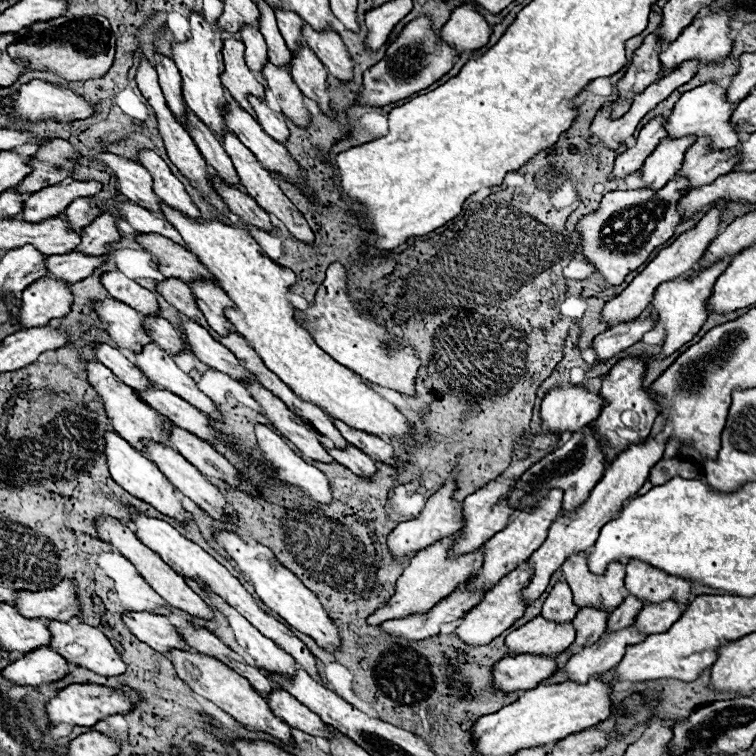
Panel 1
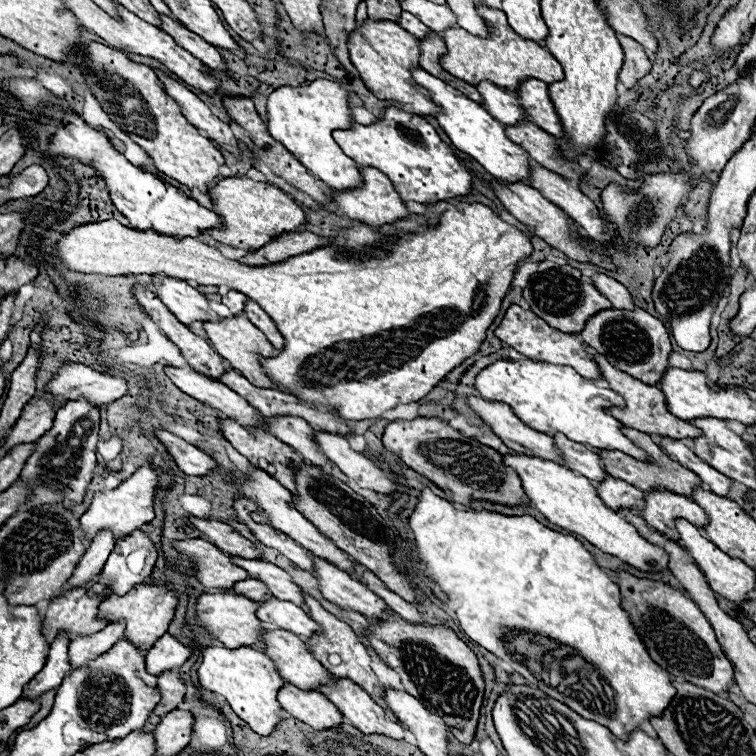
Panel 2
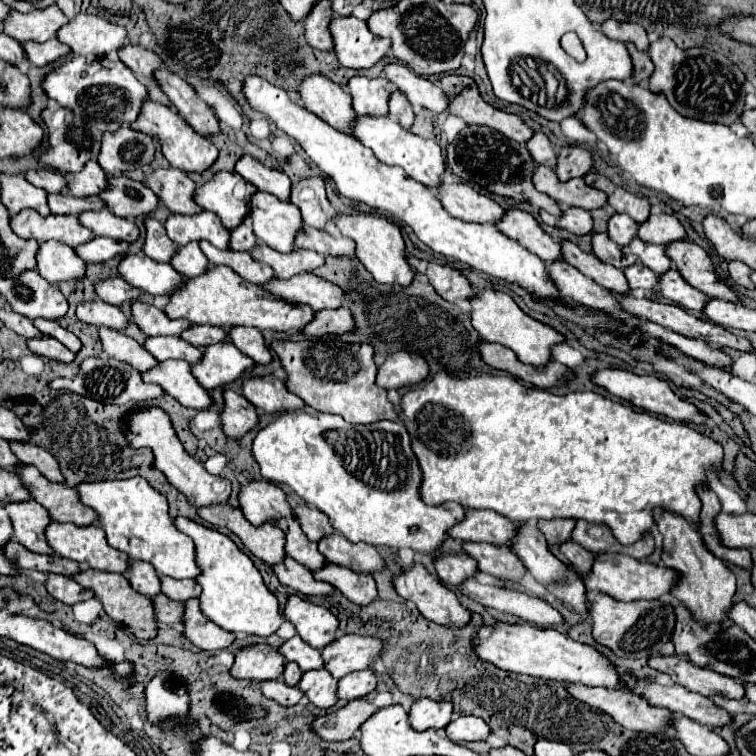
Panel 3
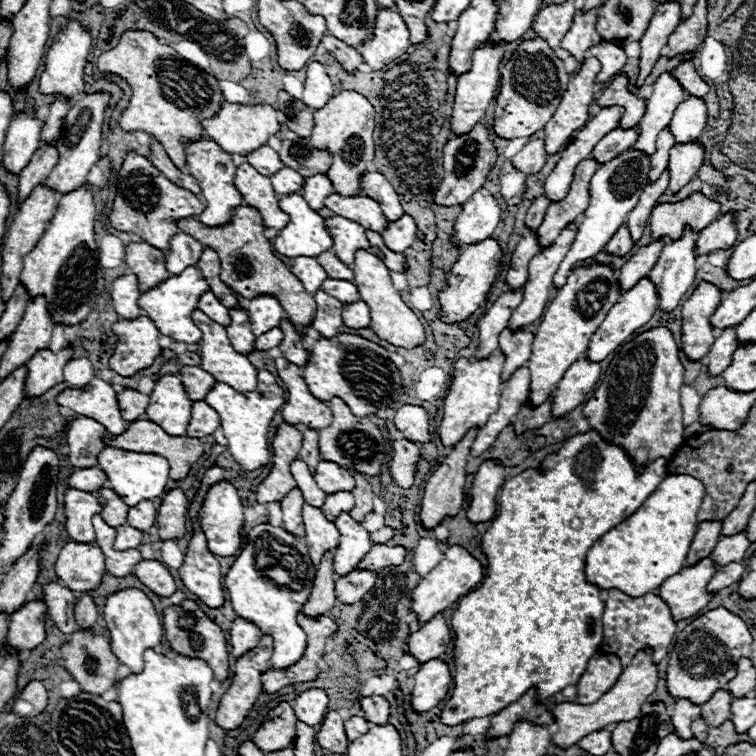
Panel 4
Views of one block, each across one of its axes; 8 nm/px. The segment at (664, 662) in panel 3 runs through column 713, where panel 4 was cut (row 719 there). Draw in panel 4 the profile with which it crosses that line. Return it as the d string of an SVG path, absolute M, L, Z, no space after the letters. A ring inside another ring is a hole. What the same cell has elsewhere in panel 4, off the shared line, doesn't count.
M678 700L674 704L674 710L672 710L672 726L674 726L674 734L680 736L682 740L686 738L692 738L692 730L690 730L690 724L700 718L700 706L696 704L690 704L688 700Z

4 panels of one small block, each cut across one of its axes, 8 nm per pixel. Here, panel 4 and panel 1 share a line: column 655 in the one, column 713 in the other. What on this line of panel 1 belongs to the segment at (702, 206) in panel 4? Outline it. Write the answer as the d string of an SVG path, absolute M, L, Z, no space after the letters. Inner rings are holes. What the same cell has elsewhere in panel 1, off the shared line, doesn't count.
M720 204L720 206L714 206L712 210L708 210L704 214L704 218L696 224L696 228L692 228L692 230L684 232L682 236L678 236L678 240L672 246L660 250L660 254L628 284L628 288L624 288L616 298L612 298L612 300L608 300L604 304L602 314L600 314L600 320L606 322L606 324L610 324L610 326L614 326L614 324L622 324L622 322L630 322L630 320L638 318L640 312L646 310L652 294L656 292L656 288L660 284L670 282L670 280L686 274L688 270L692 270L698 264L698 260L704 256L704 252L710 246L710 242L714 240L714 236L718 232L718 226L720 226L720 216L724 212L724 206L726 204Z

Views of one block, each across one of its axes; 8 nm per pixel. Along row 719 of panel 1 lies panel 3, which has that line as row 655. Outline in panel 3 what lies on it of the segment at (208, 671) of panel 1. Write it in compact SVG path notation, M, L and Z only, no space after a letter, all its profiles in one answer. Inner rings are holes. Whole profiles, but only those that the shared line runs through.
M250 644L236 652L230 676L248 680L272 680L280 678L284 670L284 658L268 644Z

